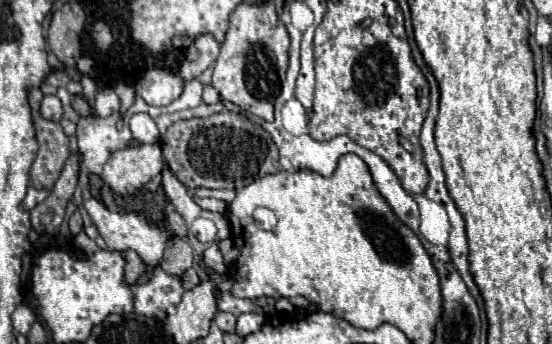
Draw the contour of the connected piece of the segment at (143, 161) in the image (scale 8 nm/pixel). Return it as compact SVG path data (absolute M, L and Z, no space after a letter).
M142 144L136 148L124 148L112 154L106 162L102 180L116 194L134 194L148 184L164 168L160 144Z

